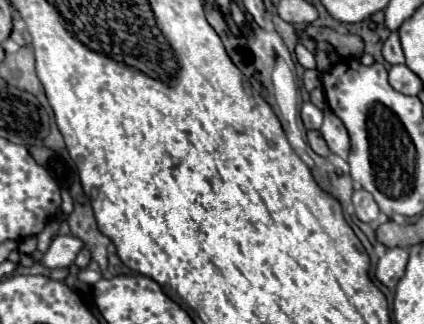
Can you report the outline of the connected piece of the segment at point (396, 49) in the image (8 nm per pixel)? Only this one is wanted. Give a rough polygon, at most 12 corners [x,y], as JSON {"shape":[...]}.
{"shape":[[392,32],[382,46],[382,56],[390,64],[402,64],[404,54],[398,34]]}

